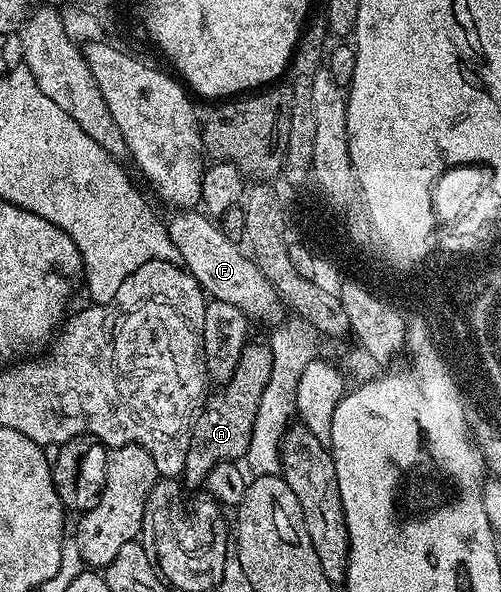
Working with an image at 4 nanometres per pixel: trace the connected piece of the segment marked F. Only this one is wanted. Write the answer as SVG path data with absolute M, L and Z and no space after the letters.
M196 209L182 210L174 213L174 218L167 222L169 239L173 242L176 255L179 258L181 256L184 269L188 270L210 299L239 308L250 320L262 318L269 322L279 317L283 302L271 280L240 245L227 240L220 225L212 217L197 213Z

